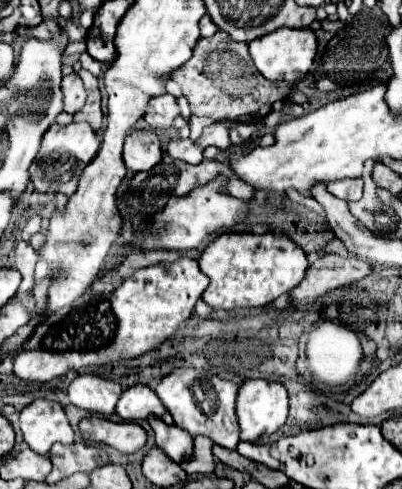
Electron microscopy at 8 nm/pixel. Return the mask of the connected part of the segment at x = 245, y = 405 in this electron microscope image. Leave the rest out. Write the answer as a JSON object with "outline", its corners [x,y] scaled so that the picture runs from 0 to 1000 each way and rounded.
{"outline":[[[612,775],[592,796],[592,824],[587,845],[597,861],[597,898],[602,902],[642,902],[647,890],[672,890],[692,881],[716,853],[716,804],[711,791],[692,779],[662,779],[662,775]]]}

